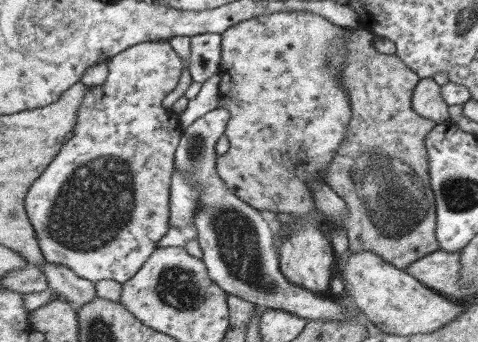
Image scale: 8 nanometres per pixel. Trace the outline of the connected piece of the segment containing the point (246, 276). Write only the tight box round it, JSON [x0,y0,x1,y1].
[173,108,351,321]

